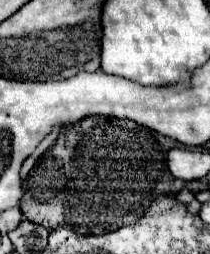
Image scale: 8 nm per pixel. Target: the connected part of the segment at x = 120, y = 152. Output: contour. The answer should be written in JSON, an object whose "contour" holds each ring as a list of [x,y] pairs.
{"contour":[[[91,115],[77,123],[65,125],[53,147],[35,163],[29,177],[23,181],[23,199],[19,203],[23,215],[43,225],[45,229],[65,227],[81,235],[105,235],[123,225],[133,225],[151,205],[157,195],[179,193],[189,183],[175,179],[167,169],[167,151],[177,143],[169,137],[153,133],[131,119],[117,119],[105,115]]]}

